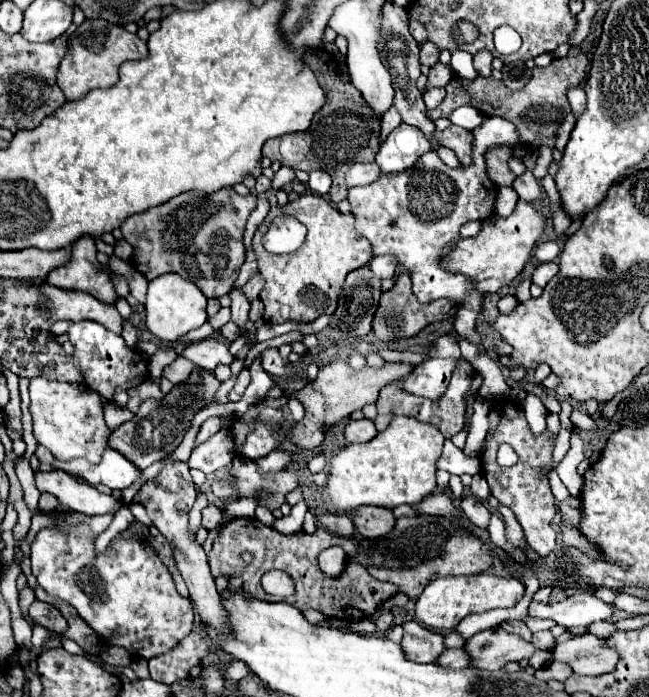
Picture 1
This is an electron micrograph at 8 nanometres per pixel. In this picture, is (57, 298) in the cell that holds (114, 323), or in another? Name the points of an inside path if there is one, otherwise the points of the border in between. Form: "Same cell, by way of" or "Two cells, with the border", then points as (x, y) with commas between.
Same cell, by way of (89, 302)

